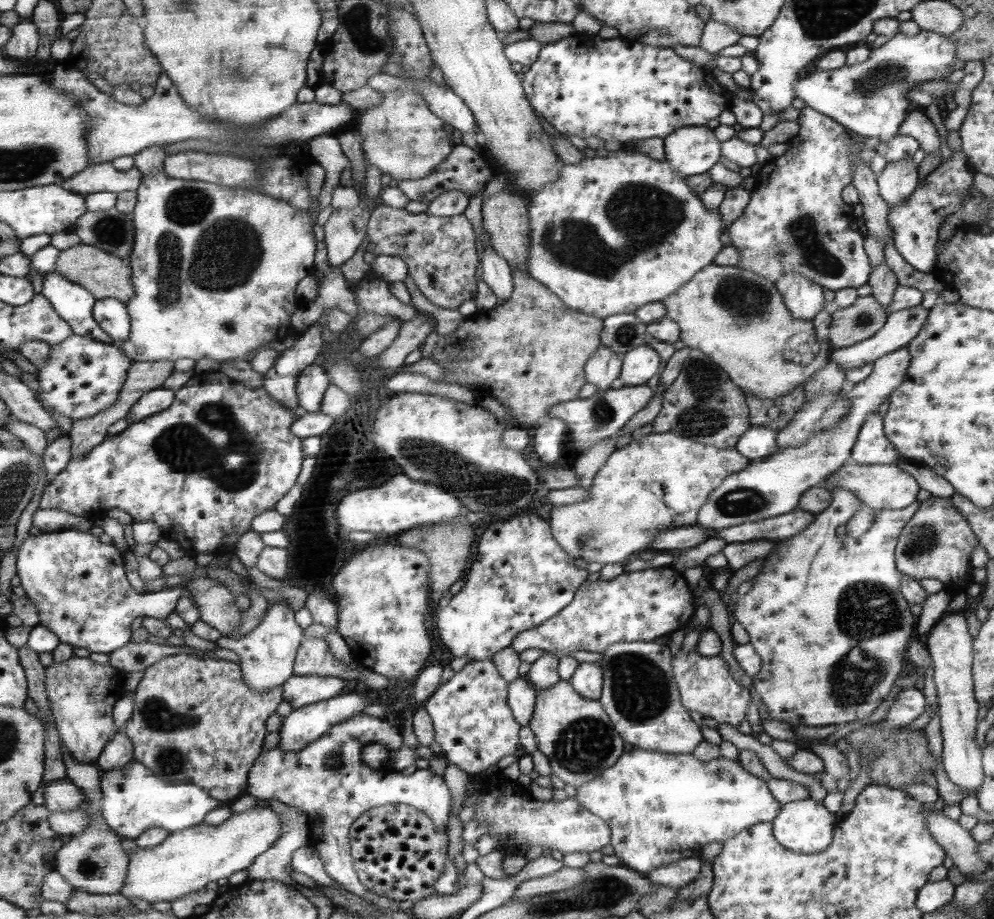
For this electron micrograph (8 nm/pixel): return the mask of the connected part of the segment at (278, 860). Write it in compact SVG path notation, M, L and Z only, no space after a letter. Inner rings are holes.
M275 800L265 801L264 804L281 817L283 824L277 840L246 868L246 880L278 880L294 888L296 881L289 876L286 866L297 847L310 843L309 819L304 813L299 814L295 807L285 807Z

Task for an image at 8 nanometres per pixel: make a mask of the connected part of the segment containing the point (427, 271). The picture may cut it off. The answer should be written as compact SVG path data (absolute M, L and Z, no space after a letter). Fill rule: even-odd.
M385 205L375 207L369 215L367 240L375 246L376 255L397 255L406 264L407 275L431 304L456 310L476 294L475 233L463 214L439 217L408 213Z

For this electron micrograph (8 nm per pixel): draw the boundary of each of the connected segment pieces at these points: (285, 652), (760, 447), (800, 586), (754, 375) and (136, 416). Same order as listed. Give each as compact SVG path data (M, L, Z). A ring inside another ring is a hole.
M275 602L266 610L261 622L245 636L234 640L216 638L215 648L227 648L239 657L241 676L248 688L254 692L267 692L281 686L292 675L296 652L303 639L303 629L294 621L291 607L282 602Z
M750 426L736 440L736 451L752 462L776 450L776 431L770 428Z
M834 486L829 492L832 494L829 506L814 515L813 520L805 530L789 538L774 541L775 546L773 546L770 554L767 554L767 557L763 559L761 568L751 579L751 589L744 595L735 595L729 603L731 620L743 627L748 636L748 643L754 648L755 654L759 656L761 661L759 672L752 676L754 694L759 696L761 704L767 708L769 717L790 724L792 727L799 724L803 724L803 726L833 726L834 724L857 722L857 720L863 720L863 718L871 716L871 712L881 704L883 696L889 694L891 684L897 680L897 676L903 670L905 648L907 648L907 642L911 640L913 624L915 624L913 614L909 612L909 606L903 600L904 596L899 594L899 586L902 586L902 574L895 568L894 548L897 544L899 530L917 510L920 501L915 499L907 508L901 508L901 510L871 510L874 514L874 521L861 536L852 537L847 535L846 532L842 537L838 537L836 529L845 524L851 514L862 504L851 492L840 486Z
M713 263L701 268L689 282L677 288L673 294L665 296L659 302L665 307L665 317L673 320L679 327L679 341L685 347L697 349L711 360L715 361L726 373L733 383L737 384L743 392L749 391L760 399L772 399L783 396L793 387L809 380L815 372L824 367L825 361L831 356L831 346L827 340L820 344L820 351L813 356L807 364L794 363L781 354L787 339L798 333L813 334L811 321L793 319L784 298L777 292L776 284L757 276L751 271L741 270L731 266L717 266Z
M163 386L147 391L131 406L129 415L125 420L128 423L140 422L143 418L167 410L173 403L173 399L173 390L165 389Z

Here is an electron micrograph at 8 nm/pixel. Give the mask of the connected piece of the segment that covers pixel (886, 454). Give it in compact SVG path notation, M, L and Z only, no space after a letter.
M878 412L865 416L865 423L856 432L856 443L850 456L857 464L894 464L899 459L894 446L883 434L882 423Z

